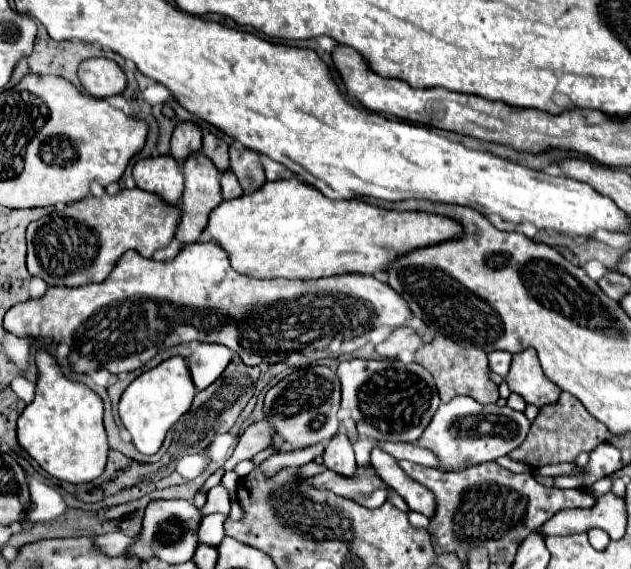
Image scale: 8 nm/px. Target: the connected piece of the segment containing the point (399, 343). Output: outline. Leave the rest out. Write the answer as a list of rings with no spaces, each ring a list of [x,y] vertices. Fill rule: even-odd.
[[[402,326],[402,328],[396,328],[394,334],[376,346],[378,354],[382,354],[384,358],[396,358],[402,350],[410,350],[410,352],[416,352],[418,348],[422,346],[422,338],[408,326]]]

